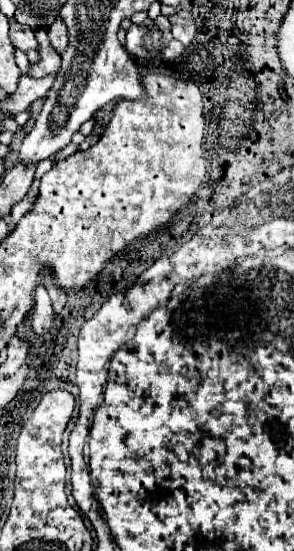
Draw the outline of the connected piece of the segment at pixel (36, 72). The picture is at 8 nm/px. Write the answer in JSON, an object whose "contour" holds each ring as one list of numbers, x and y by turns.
{"contour":[[36,29,36,39,38,39,40,61,38,63,30,63,28,75,30,77,46,77,46,75,58,73,60,71,60,55,52,49,46,29]]}

